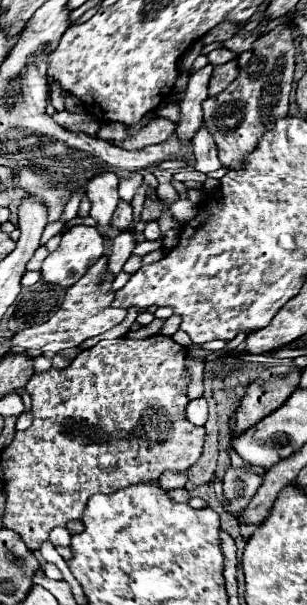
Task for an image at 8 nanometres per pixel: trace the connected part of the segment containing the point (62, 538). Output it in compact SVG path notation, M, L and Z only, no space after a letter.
M65 527L53 529L51 535L49 535L49 539L51 539L51 543L53 543L55 547L57 547L57 545L65 545L65 547L71 545L71 535L69 535L69 531L67 531Z

